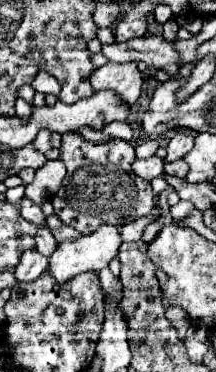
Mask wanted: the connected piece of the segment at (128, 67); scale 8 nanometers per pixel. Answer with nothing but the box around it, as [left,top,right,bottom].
[90,63,144,105]

